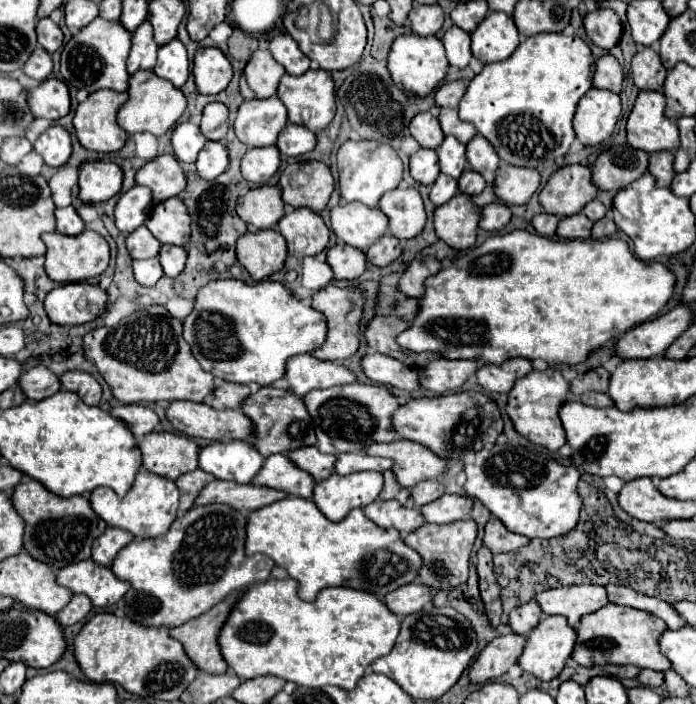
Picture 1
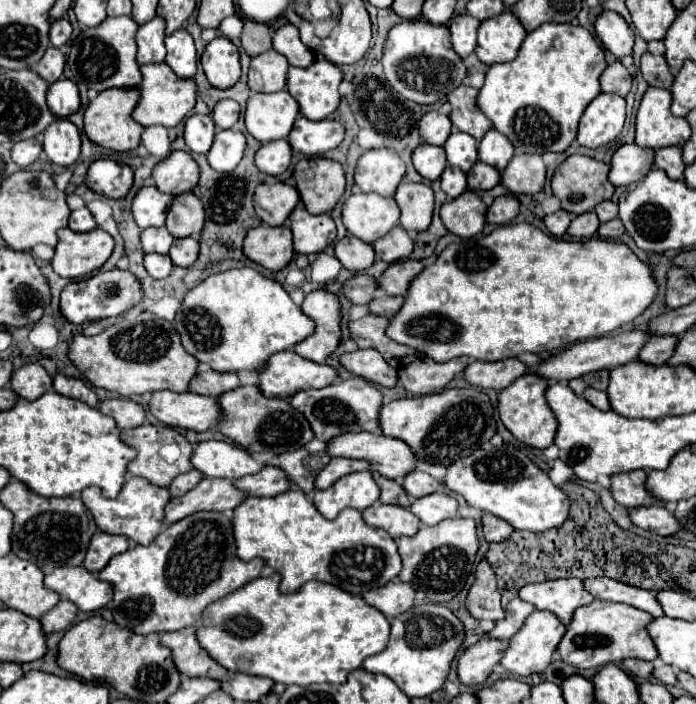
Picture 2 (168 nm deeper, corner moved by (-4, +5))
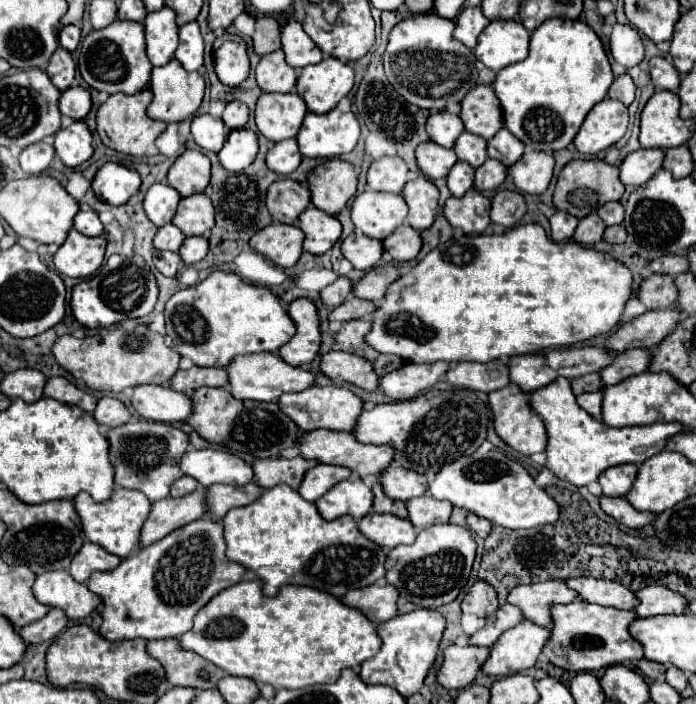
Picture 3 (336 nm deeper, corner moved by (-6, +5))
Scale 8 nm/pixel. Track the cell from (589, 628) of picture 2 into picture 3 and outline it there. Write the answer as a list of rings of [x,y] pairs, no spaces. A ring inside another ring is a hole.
[[[574,600],[570,604],[556,604],[552,606],[552,630],[550,638],[544,644],[542,654],[554,664],[564,670],[574,672],[588,672],[600,670],[610,664],[622,664],[626,660],[640,660],[644,658],[642,646],[630,638],[628,626],[636,618],[630,610],[616,610],[604,608],[598,604],[590,604],[584,600]]]

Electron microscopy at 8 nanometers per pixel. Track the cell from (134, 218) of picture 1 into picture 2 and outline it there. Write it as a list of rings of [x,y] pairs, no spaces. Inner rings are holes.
[[[146,184],[138,190],[132,200],[132,214],[140,228],[148,226],[164,226],[166,210],[172,202],[170,194],[160,192],[154,184]]]

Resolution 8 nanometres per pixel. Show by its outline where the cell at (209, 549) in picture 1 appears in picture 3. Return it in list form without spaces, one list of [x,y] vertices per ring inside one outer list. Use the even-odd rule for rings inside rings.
[[[208,518],[194,520],[174,532],[170,532],[166,538],[154,542],[152,546],[146,546],[138,550],[136,554],[124,558],[118,568],[110,572],[94,572],[88,578],[88,588],[102,598],[102,624],[98,628],[98,634],[106,640],[134,640],[134,638],[180,638],[184,632],[192,628],[194,614],[218,592],[224,588],[238,584],[242,576],[246,574],[246,568],[230,562],[224,554],[226,542],[222,538],[222,524],[212,522]]]

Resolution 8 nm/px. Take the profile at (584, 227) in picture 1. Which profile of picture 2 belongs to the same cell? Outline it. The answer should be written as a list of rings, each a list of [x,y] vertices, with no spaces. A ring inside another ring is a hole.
[[[586,212],[580,216],[574,216],[574,220],[568,226],[568,234],[574,238],[592,238],[600,226],[600,220],[594,212]]]

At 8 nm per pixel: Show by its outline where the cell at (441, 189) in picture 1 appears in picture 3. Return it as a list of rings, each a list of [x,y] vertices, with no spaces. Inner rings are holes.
[[[456,162],[454,168],[448,174],[448,188],[452,196],[460,198],[464,192],[468,192],[474,186],[474,168],[466,162]]]

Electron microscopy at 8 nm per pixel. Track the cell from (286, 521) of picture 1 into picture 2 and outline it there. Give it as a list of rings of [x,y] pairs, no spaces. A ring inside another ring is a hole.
[[[288,490],[274,498],[246,498],[234,510],[232,524],[238,558],[264,558],[268,566],[282,574],[284,594],[298,592],[310,580],[364,594],[398,578],[402,570],[398,546],[386,530],[366,526],[362,512],[354,508],[346,508],[338,518],[326,520],[302,490]]]

